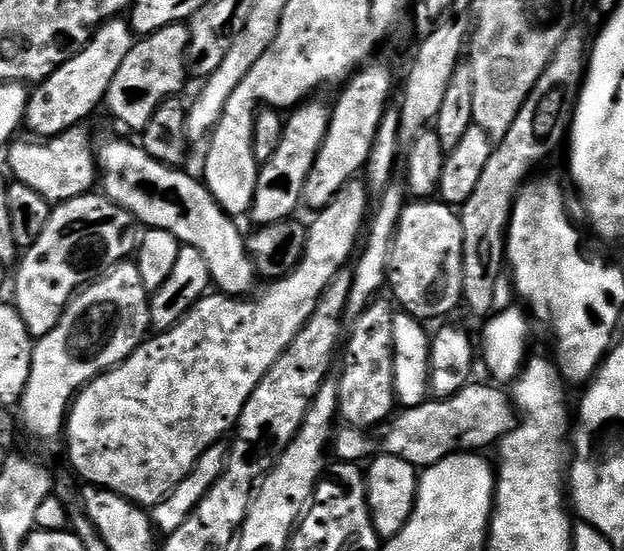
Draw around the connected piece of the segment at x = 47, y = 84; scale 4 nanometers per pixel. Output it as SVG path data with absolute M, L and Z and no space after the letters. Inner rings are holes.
M126 18L108 19L92 35L87 46L79 50L72 59L65 61L65 65L61 65L30 92L25 112L26 130L31 130L30 134L35 137L50 137L65 133L70 127L86 124L86 119L98 107L100 110L101 104L106 100L113 73L121 69L121 61L125 61L135 42L136 36Z

